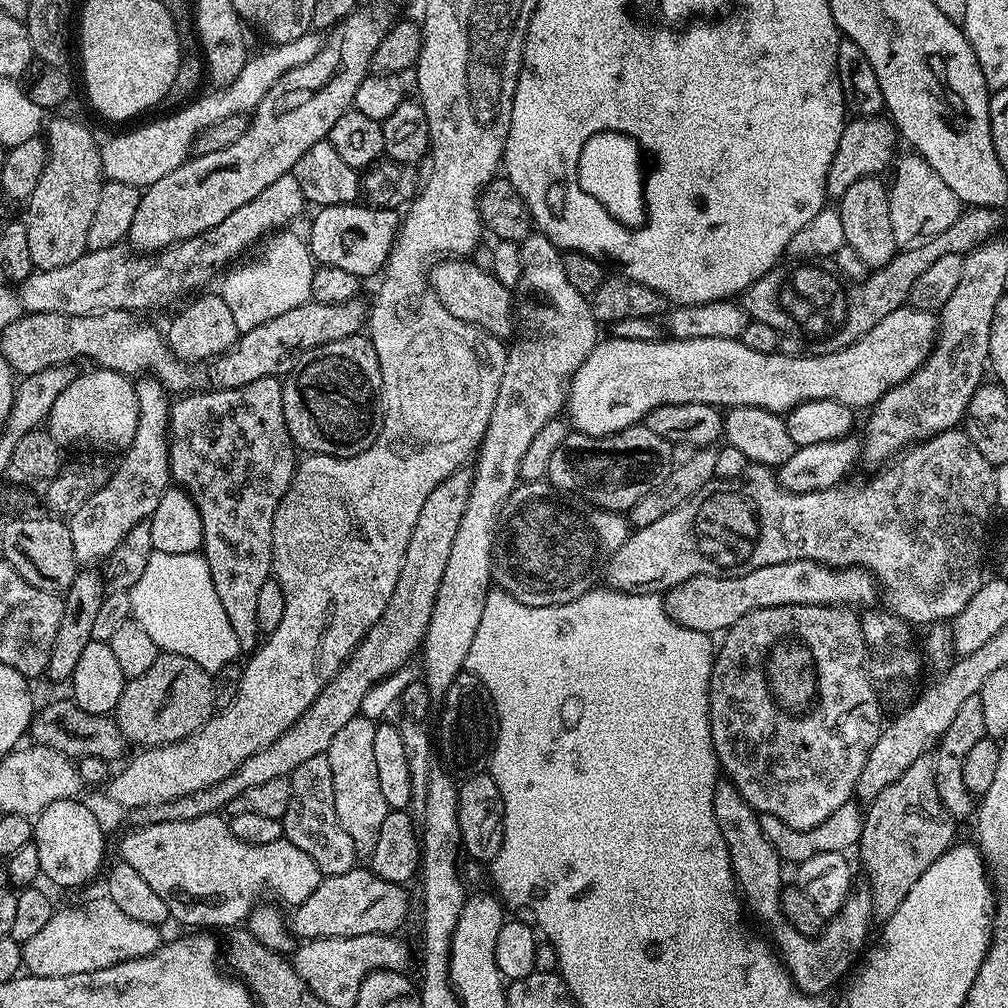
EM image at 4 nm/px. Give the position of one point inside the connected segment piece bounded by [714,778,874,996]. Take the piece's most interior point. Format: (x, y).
(816, 963)

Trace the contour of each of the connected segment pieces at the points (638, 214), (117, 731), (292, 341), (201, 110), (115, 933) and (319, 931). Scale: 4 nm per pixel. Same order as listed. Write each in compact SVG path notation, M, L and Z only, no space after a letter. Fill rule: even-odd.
M592 136L586 146L582 146L576 163L578 170L584 168L584 178L580 179L582 190L602 202L602 206L615 220L629 226L639 226L646 219L644 203L644 185L640 176L636 176L636 148L620 136ZM588 168L592 168L592 183L588 184Z
M71 699L56 700L32 717L31 739L50 750L58 750L69 758L102 758L115 762L126 749L122 730L111 715L99 716L82 710Z
M360 298L347 300L344 304L309 302L302 306L294 306L294 310L286 310L286 314L278 314L278 318L270 318L270 322L262 322L262 326L254 326L254 330L239 333L236 343L224 355L217 356L211 361L213 385L216 388L237 388L246 386L246 382L258 382L258 378L279 377L289 367L290 361L299 357L300 353L309 352L310 349L323 344L338 342L342 338L355 336L365 324L366 304L365 301L363 304Z
M310 30L302 34L302 38L294 38L294 42L285 44L272 44L265 52L253 55L242 66L238 78L234 82L223 86L213 87L213 92L205 91L197 95L195 99L184 105L183 108L164 114L161 120L152 120L133 132L124 132L113 140L103 141L100 157L102 158L102 170L105 181L117 180L126 182L130 186L141 190L149 188L158 178L166 178L170 170L178 170L193 155L192 143L199 132L207 133L216 123L231 115L251 113L262 102L266 90L282 78L294 66L302 66L302 62L308 62L318 54L318 50L324 45L325 37L319 31Z
M107 898L93 902L89 908L64 908L53 911L50 922L39 934L22 945L23 971L38 978L66 978L66 974L90 974L123 960L143 960L159 950L161 929L155 924L137 922L122 914Z
M355 866L348 873L337 876L324 876L320 881L318 890L306 898L306 902L295 905L292 918L290 916L290 931L293 937L305 940L321 940L327 936L361 936L362 934L396 934L403 926L408 916L408 891L403 884L386 882L378 878L367 867Z

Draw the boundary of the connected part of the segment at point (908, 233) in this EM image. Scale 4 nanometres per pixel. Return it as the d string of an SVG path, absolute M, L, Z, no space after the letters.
M907 155L895 157L891 169L892 184L890 180L888 188L890 226L894 226L894 238L901 249L917 248L919 244L942 234L942 230L950 230L962 211L954 190L950 190L950 186L946 186L946 182L934 174L932 167L918 155Z

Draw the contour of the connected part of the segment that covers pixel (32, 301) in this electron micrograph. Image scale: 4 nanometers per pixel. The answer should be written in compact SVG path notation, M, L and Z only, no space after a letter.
M286 175L278 178L262 194L250 198L246 206L238 206L234 214L222 218L218 226L198 234L194 238L186 238L161 252L151 254L137 254L131 247L117 246L103 248L93 252L84 252L74 262L66 266L54 266L54 270L41 272L33 270L22 283L18 285L18 295L21 309L25 313L41 312L42 314L66 314L67 316L91 316L110 310L137 310L136 308L156 308L167 300L176 300L179 296L187 297L195 293L202 284L206 283L223 264L228 263L239 252L244 251L255 240L267 237L271 228L283 229L291 220L296 220L306 209L306 201L302 194L302 186L298 186L298 178Z

